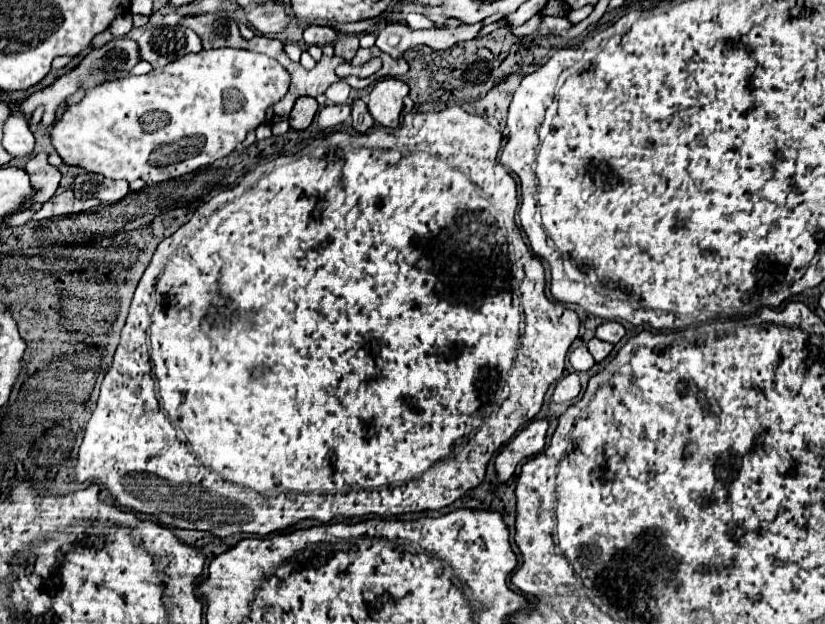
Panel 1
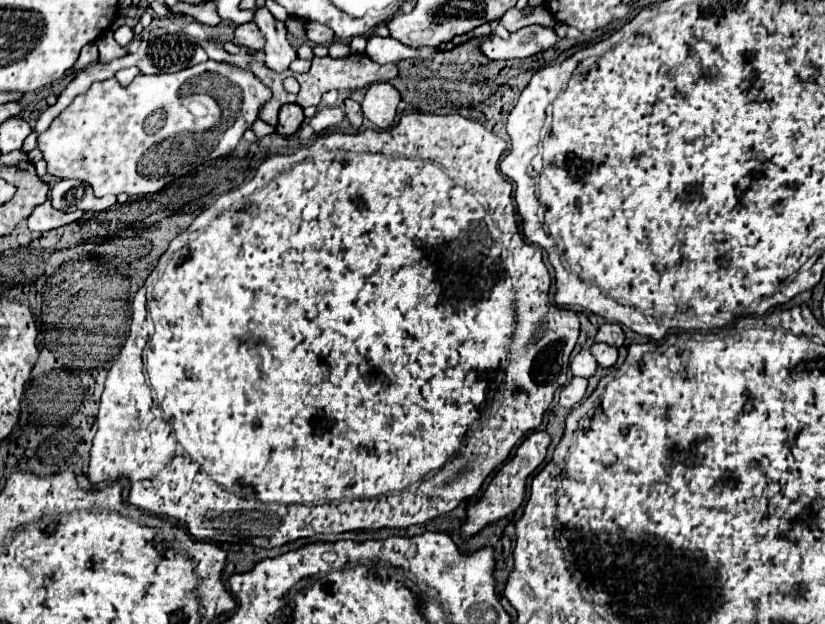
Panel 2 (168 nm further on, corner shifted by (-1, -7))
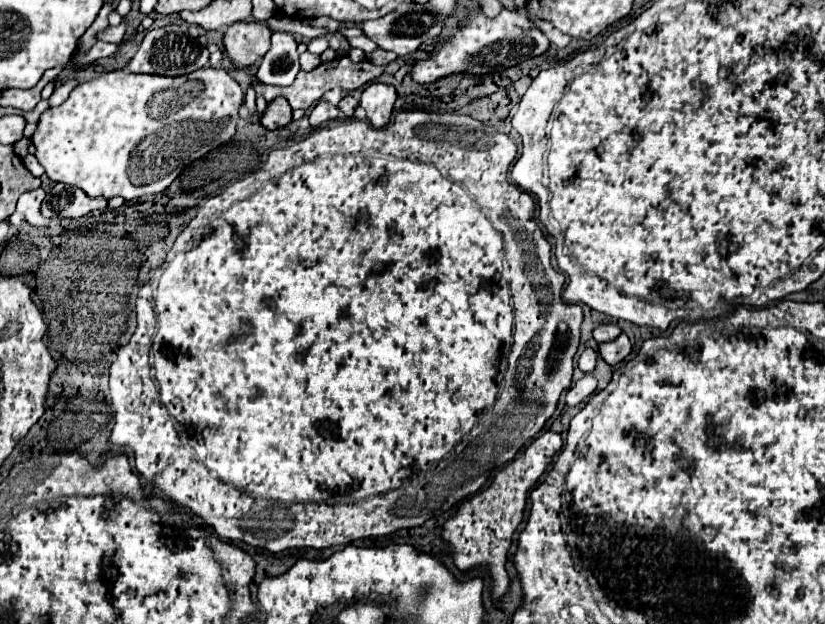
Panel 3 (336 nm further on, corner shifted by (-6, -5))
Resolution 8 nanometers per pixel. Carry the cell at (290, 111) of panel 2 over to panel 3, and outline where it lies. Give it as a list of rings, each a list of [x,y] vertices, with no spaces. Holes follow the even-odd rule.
[[[277,97],[275,101],[269,103],[261,125],[267,129],[281,129],[285,125],[289,125],[293,121],[293,109],[291,105],[285,101],[285,97]]]

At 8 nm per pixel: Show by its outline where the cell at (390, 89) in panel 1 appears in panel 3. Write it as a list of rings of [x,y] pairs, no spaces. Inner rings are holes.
[[[371,83],[361,95],[361,107],[367,111],[367,119],[375,127],[385,127],[391,119],[393,105],[397,99],[397,91],[393,85]]]

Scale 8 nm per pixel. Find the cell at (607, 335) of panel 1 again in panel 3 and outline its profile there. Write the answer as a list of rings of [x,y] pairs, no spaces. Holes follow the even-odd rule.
[[[607,323],[607,325],[599,325],[599,327],[593,331],[593,337],[595,337],[597,343],[613,341],[613,339],[617,339],[619,335],[621,335],[621,329],[619,329],[617,325],[611,325],[611,323]]]

